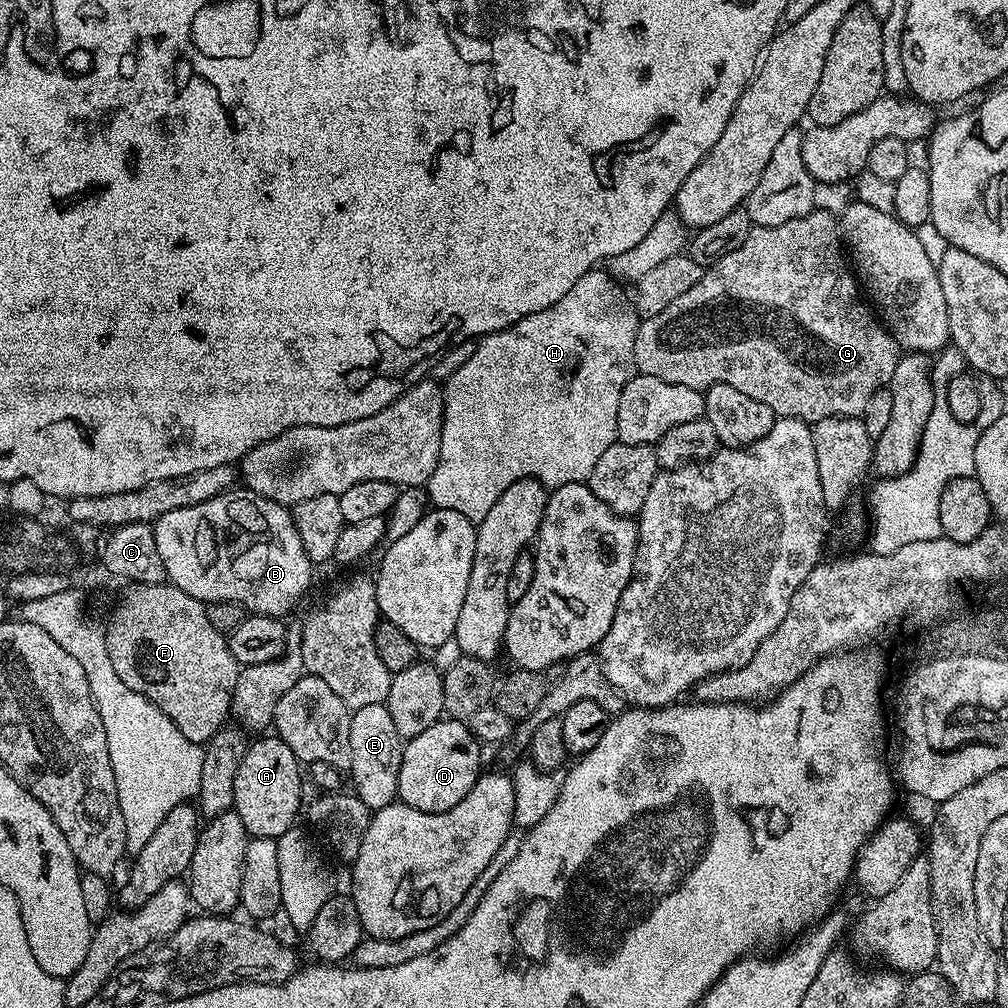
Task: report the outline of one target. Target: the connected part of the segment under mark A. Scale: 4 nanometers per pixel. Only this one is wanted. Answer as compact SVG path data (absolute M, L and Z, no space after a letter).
M264 734L253 739L244 751L234 778L234 811L242 818L249 837L266 836L275 838L286 834L296 823L296 815L301 815L300 782L302 764L297 760L294 750L275 734Z

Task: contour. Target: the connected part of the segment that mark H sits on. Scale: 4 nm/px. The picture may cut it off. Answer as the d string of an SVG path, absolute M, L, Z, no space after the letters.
M593 270L582 274L582 278L578 278L578 282L574 282L573 288L566 294L562 294L562 298L558 298L558 302L554 302L554 306L546 306L546 310L538 310L538 314L530 314L526 318L519 320L517 324L511 324L509 328L504 328L500 332L492 332L489 336L483 337L477 343L474 354L470 354L470 358L466 358L466 362L462 362L462 366L458 370L454 370L452 377L443 385L444 394L444 421L442 422L442 442L438 450L438 466L434 466L434 474L430 474L426 485L428 499L437 508L445 508L446 510L458 510L458 514L462 514L467 520L479 522L482 518L486 518L486 514L490 514L490 506L494 506L494 502L501 496L507 488L514 482L519 480L537 480L543 484L545 488L551 490L558 486L566 486L567 484L583 484L587 481L589 474L594 470L594 466L598 466L598 458L602 458L602 454L606 454L606 450L610 450L610 446L617 443L616 427L618 426L618 398L622 398L622 390L632 379L634 375L634 338L636 337L636 329L638 327L638 316L630 307L630 300L620 293L621 285L604 270Z

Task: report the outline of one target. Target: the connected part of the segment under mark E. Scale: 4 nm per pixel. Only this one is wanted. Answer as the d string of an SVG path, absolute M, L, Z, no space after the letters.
M387 703L374 706L362 706L352 712L350 718L350 784L353 784L354 794L369 810L385 808L397 803L400 791L398 790L398 774L402 766L404 744L398 730L394 730L394 722L390 718Z

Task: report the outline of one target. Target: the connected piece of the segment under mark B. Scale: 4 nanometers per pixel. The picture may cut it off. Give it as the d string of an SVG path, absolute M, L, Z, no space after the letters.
M225 490L219 496L210 498L198 506L186 506L182 510L170 510L170 514L162 514L162 518L156 520L152 533L154 534L154 542L158 542L158 555L162 557L162 566L166 566L166 574L171 583L178 585L182 590L186 590L186 594L204 601L205 605L214 602L238 602L242 607L247 608L249 613L257 616L287 617L287 612L303 598L304 591L312 584L313 562L306 554L306 550L302 550L302 540L298 538L298 532L292 521L292 513L285 505L267 500L247 490L236 491Z

